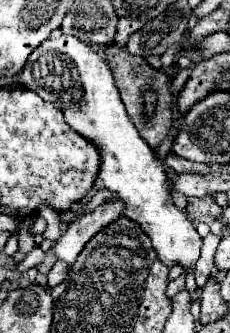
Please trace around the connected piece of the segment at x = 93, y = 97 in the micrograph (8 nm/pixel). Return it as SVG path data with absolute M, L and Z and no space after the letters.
M62 34L56 40L42 42L28 56L28 62L18 78L22 86L34 90L42 100L60 106L68 126L98 146L102 156L98 178L126 204L124 214L128 220L136 222L150 236L152 248L160 262L164 262L168 268L174 264L182 264L184 270L194 268L196 260L200 258L202 238L186 214L172 204L164 166L126 116L126 108L120 100L118 88L114 86L106 60L78 38Z

